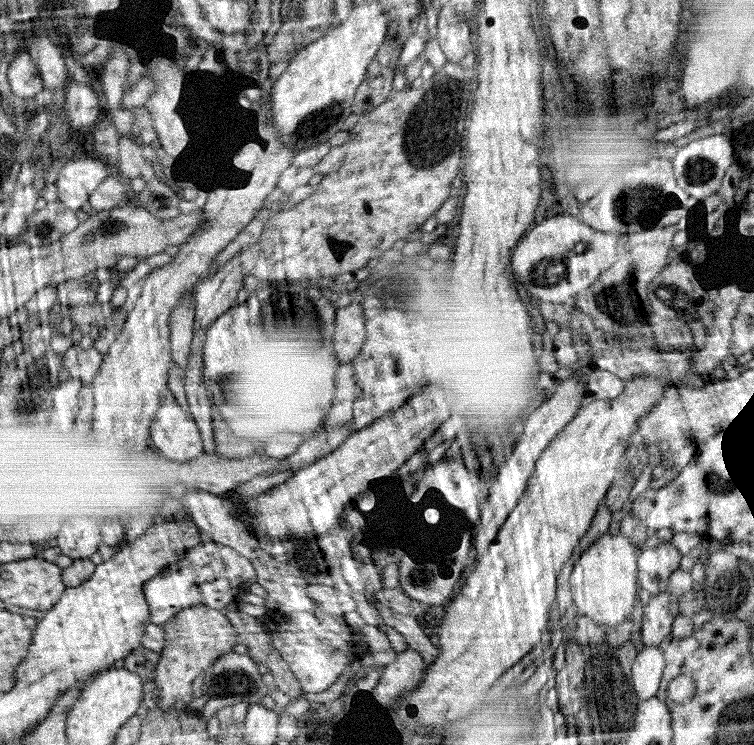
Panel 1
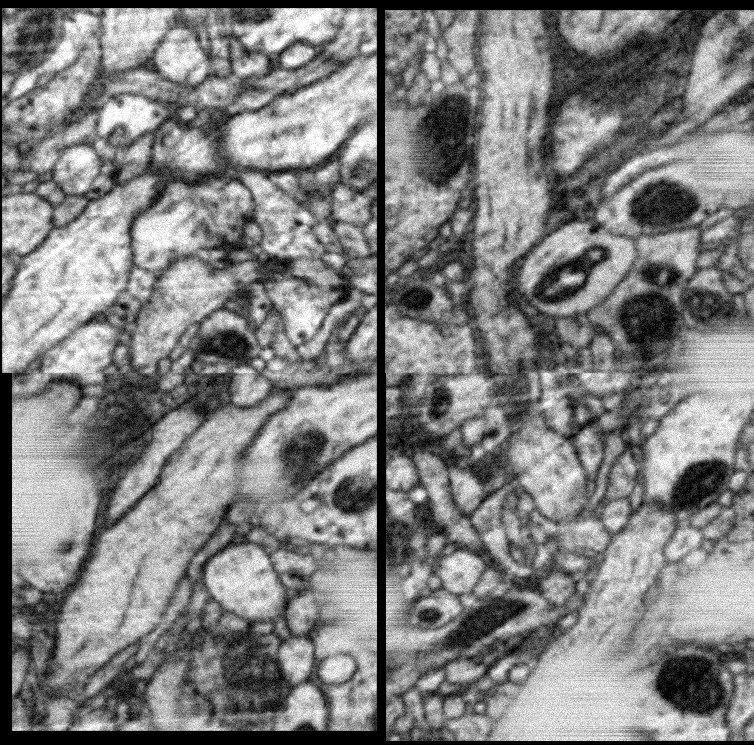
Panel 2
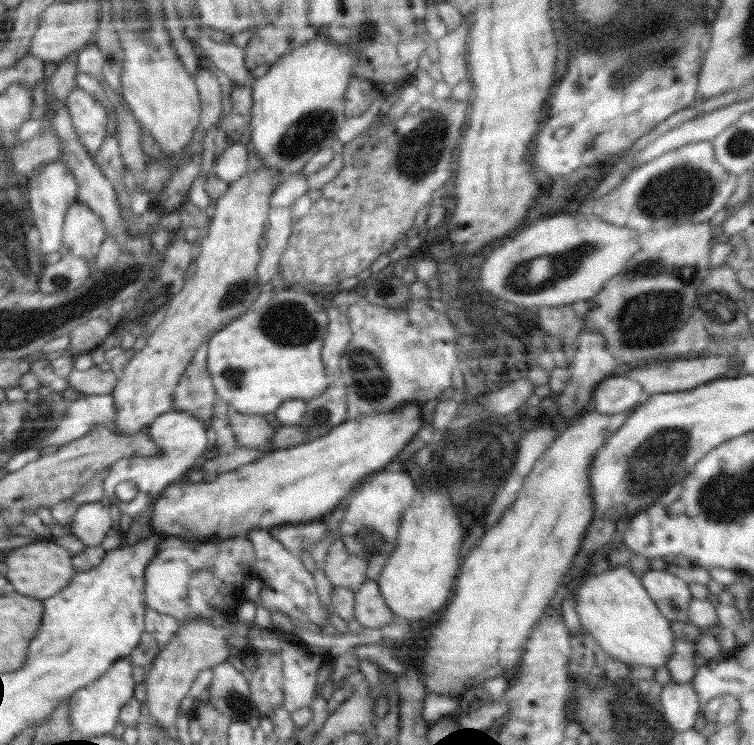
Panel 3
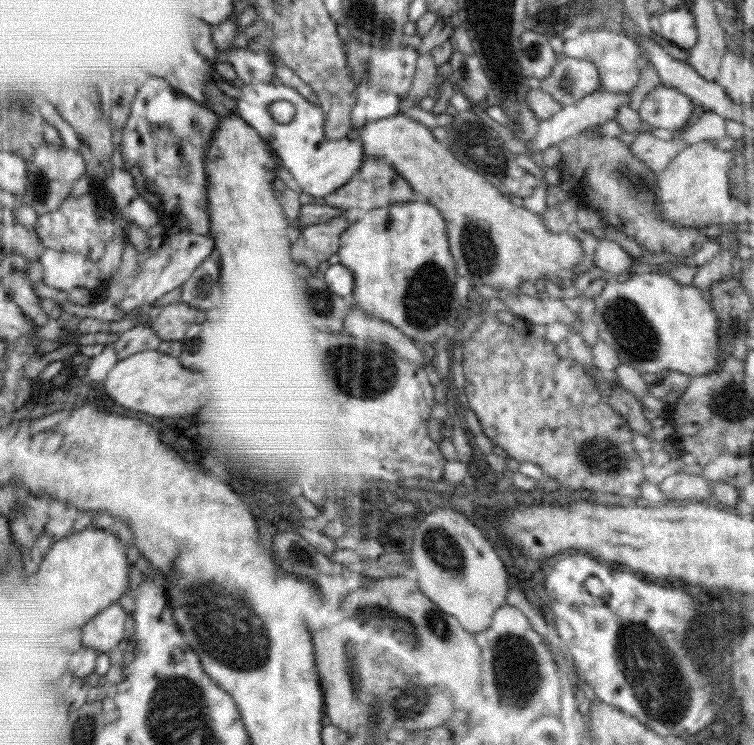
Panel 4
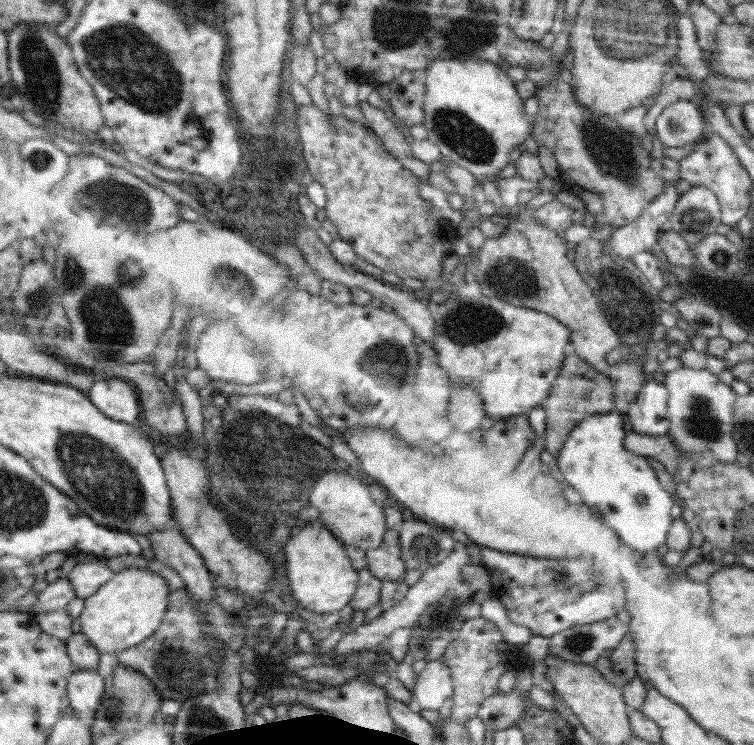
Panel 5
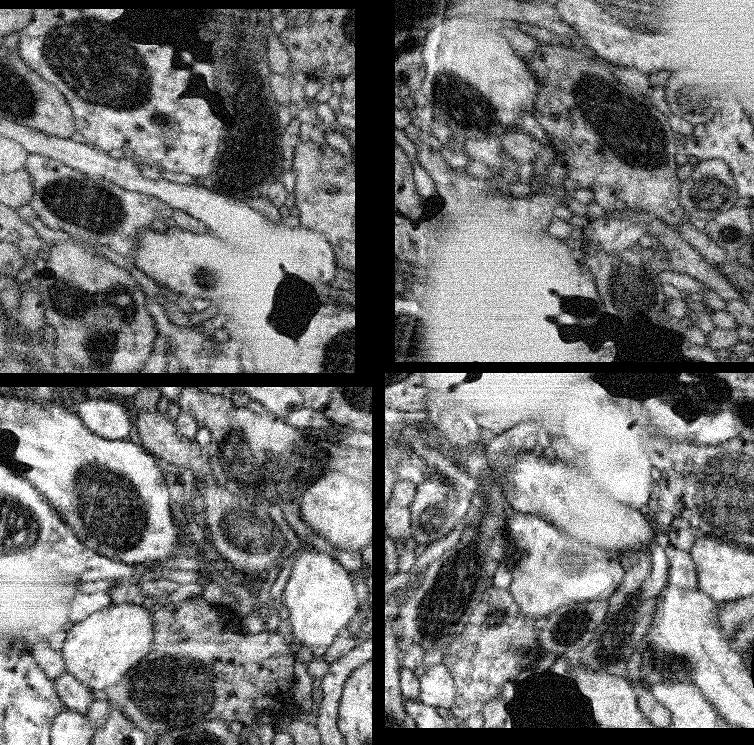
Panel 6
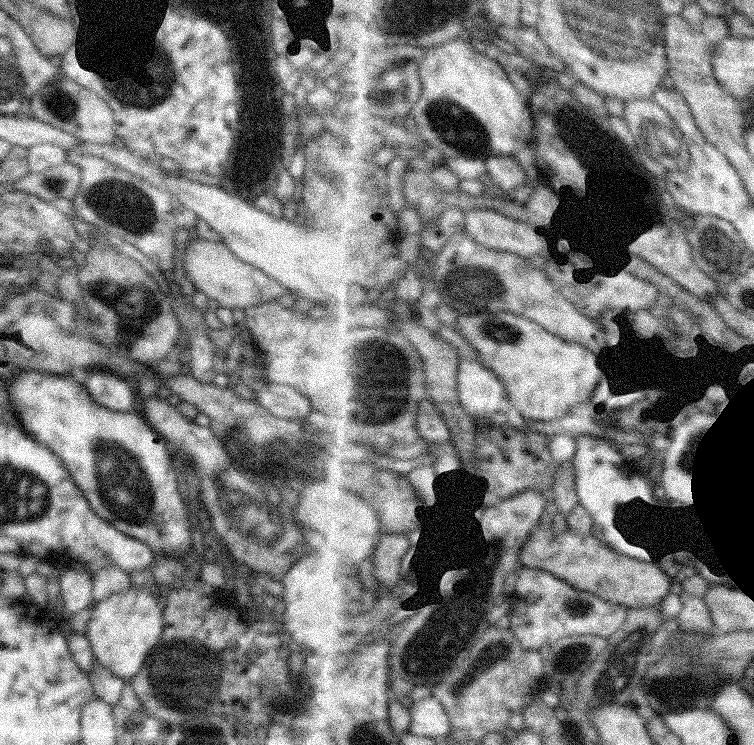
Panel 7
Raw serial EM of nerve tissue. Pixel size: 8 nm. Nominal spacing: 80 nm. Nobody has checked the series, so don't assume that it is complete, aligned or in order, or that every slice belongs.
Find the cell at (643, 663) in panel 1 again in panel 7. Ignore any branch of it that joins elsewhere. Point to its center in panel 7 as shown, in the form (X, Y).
(97, 730)

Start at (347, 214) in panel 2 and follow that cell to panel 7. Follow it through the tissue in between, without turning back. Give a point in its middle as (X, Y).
(390, 548)

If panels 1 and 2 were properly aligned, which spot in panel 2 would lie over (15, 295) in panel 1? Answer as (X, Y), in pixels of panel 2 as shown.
(406, 672)

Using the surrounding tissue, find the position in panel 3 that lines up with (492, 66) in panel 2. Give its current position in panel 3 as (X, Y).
(486, 72)

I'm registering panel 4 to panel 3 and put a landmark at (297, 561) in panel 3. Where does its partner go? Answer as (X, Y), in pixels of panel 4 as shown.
(186, 274)

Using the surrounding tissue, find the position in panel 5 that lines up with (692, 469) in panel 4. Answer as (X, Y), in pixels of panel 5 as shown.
(323, 49)

